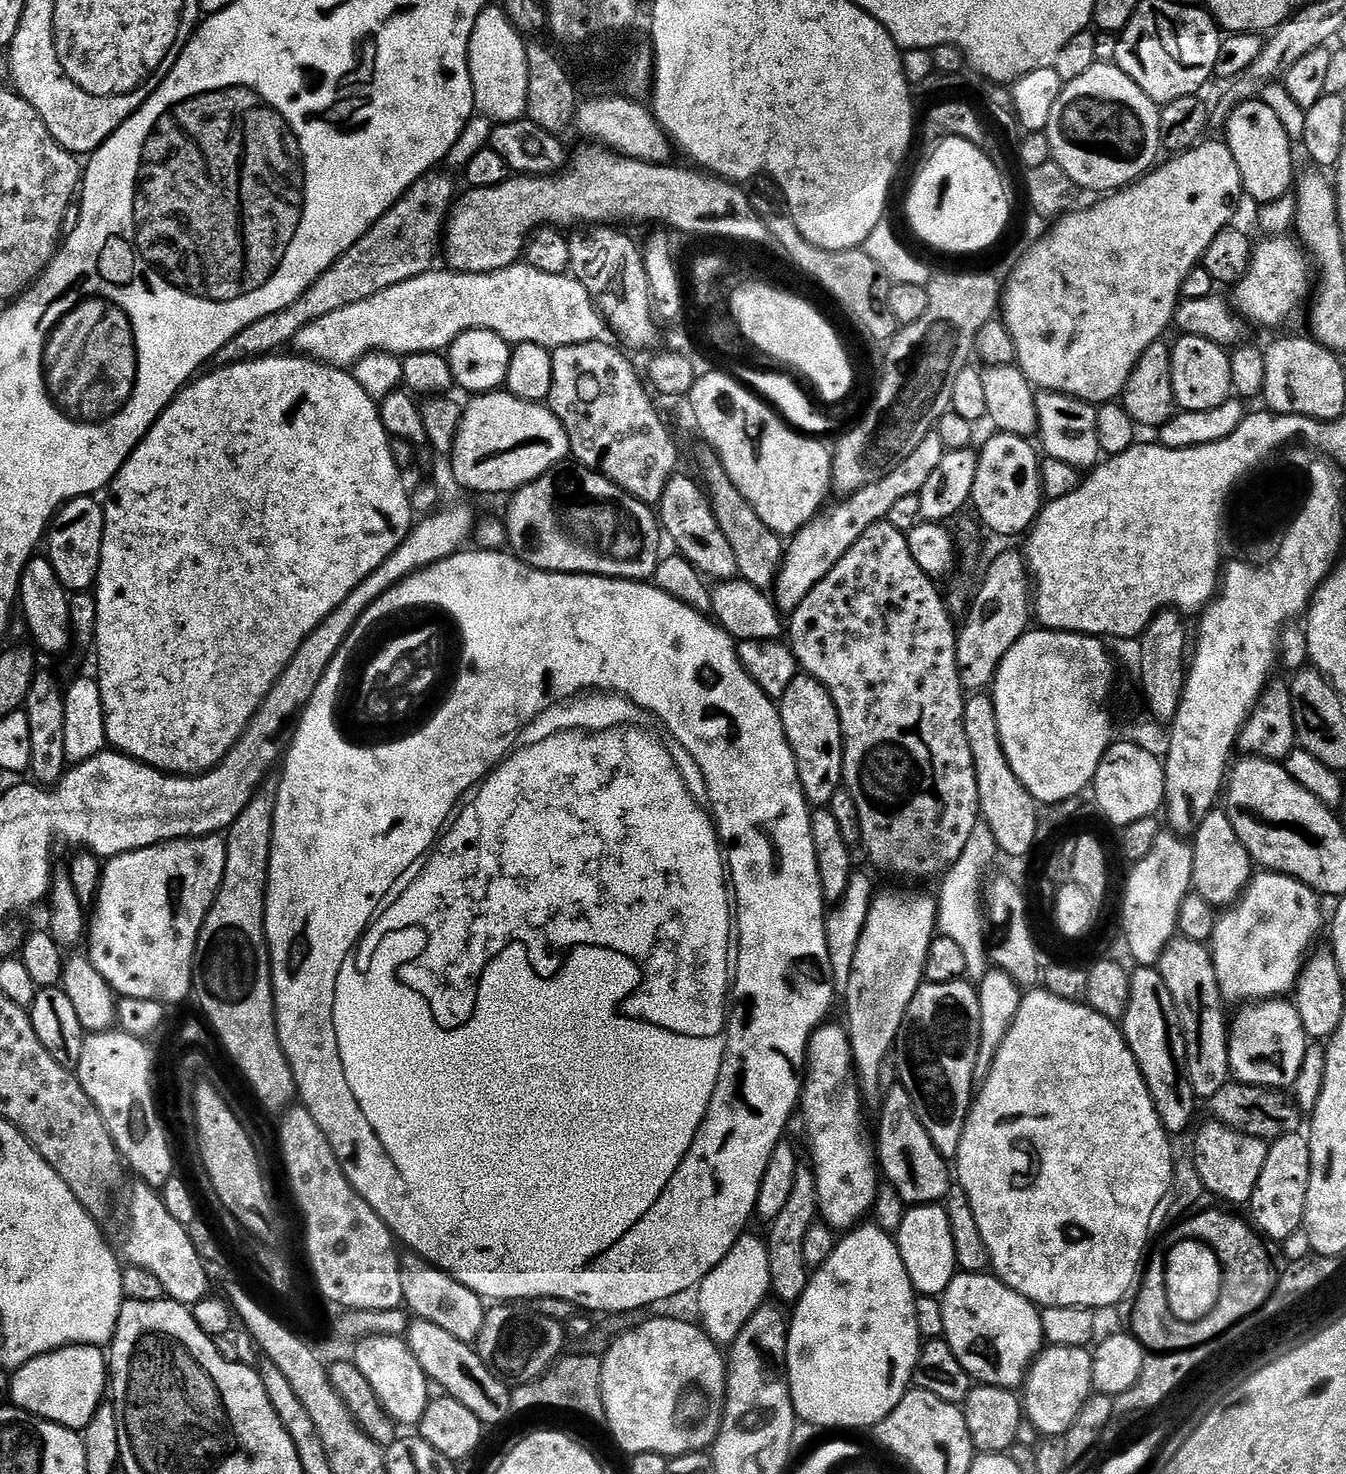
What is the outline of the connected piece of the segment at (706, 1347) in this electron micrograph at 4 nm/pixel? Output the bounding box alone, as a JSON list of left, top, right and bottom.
[600,1318,725,1458]

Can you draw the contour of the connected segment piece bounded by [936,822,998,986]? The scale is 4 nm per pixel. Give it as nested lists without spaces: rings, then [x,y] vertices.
[[[977,823],[976,829],[970,834],[970,842],[966,842],[966,850],[962,850],[952,867],[943,873],[944,885],[940,888],[940,896],[938,895],[937,931],[939,935],[953,939],[961,947],[966,963],[964,978],[974,986],[980,983],[990,967],[988,944],[986,940],[984,942],[983,924],[986,924],[986,920],[982,915],[980,879],[983,878],[984,871],[991,866],[995,856],[998,856],[998,849],[994,842],[994,834],[990,834],[987,824]]]

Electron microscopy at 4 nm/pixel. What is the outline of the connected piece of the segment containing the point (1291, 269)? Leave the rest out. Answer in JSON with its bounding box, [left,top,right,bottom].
[1230,235,1314,328]

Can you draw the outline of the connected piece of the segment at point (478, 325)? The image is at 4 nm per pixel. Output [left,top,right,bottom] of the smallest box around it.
[291,262,606,370]

